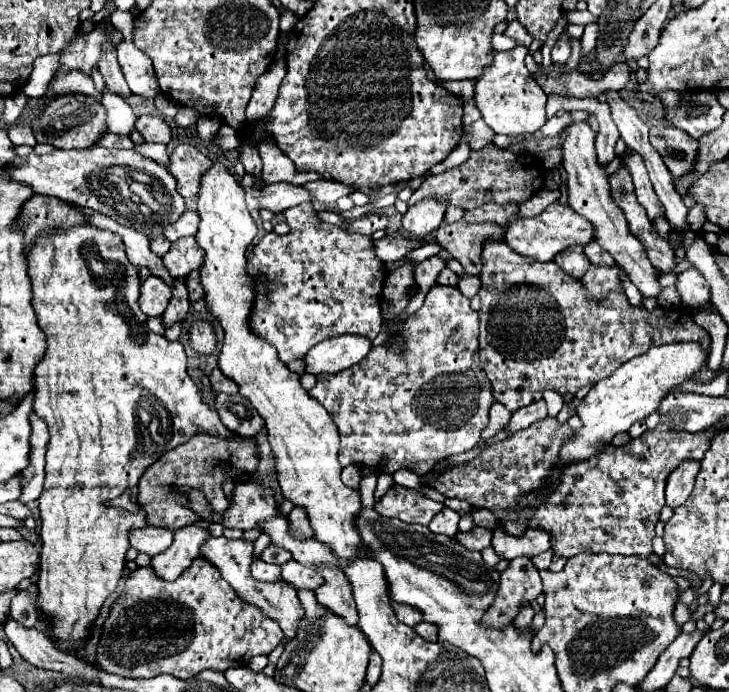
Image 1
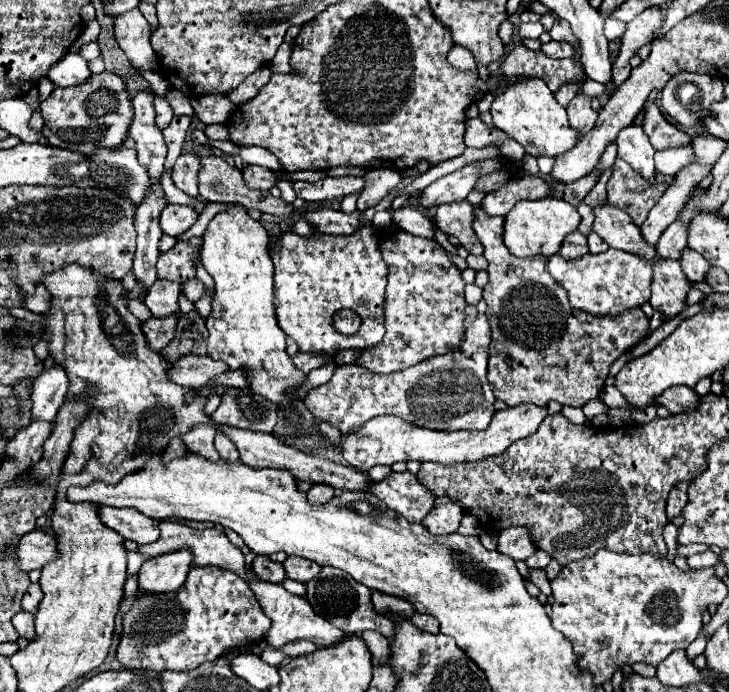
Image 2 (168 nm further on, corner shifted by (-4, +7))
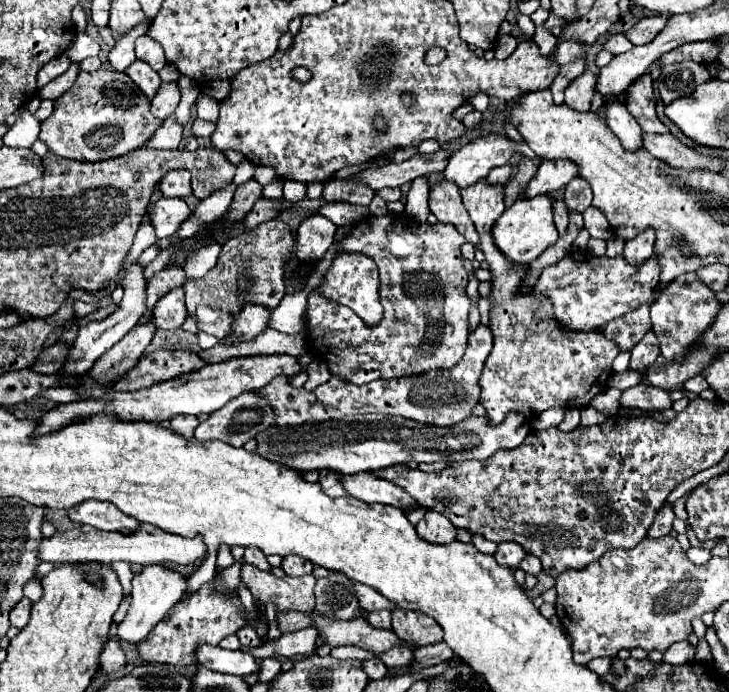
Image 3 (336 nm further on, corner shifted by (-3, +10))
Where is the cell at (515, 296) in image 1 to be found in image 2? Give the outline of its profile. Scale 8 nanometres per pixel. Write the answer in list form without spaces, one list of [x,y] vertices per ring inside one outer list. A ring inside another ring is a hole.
[[[480,206],[474,208],[472,228],[484,246],[484,258],[488,260],[490,274],[490,282],[484,288],[484,300],[488,304],[486,316],[492,326],[488,382],[494,386],[494,396],[506,406],[526,402],[546,408],[550,400],[556,400],[562,406],[584,406],[588,400],[600,396],[612,362],[646,336],[650,320],[642,310],[622,312],[616,318],[588,316],[586,312],[572,310],[566,302],[566,292],[552,280],[546,268],[548,258],[518,258],[508,252],[502,242],[502,220],[504,218],[500,216],[488,216]]]

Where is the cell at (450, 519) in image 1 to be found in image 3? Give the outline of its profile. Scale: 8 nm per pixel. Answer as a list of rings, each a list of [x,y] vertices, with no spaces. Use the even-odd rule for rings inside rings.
[[[427,511],[425,517],[417,523],[417,533],[421,539],[431,543],[451,543],[455,539],[457,527],[437,511]]]

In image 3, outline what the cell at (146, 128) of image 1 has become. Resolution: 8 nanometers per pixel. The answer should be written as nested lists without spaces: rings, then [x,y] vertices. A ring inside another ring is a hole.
[[[161,83],[155,99],[151,101],[151,113],[165,121],[167,117],[171,117],[177,109],[177,103],[179,103],[179,87],[177,83]]]

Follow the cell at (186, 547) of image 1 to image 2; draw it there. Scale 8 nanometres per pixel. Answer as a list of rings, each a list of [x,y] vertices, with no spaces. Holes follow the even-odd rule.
[[[188,550],[164,554],[156,560],[146,560],[138,572],[138,592],[140,594],[176,592],[186,582],[190,560],[192,554]]]

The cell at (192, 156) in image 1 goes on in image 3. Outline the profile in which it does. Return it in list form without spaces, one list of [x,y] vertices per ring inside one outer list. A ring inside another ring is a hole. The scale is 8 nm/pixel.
[[[173,169],[161,181],[163,197],[187,197],[191,195],[191,175],[185,169]]]

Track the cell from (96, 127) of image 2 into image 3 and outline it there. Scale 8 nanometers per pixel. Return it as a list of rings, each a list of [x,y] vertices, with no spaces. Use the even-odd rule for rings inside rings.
[[[97,69],[93,73],[81,71],[73,87],[55,99],[51,117],[41,123],[39,139],[59,157],[103,161],[145,147],[159,125],[161,121],[151,115],[149,101],[129,75],[115,69]]]

